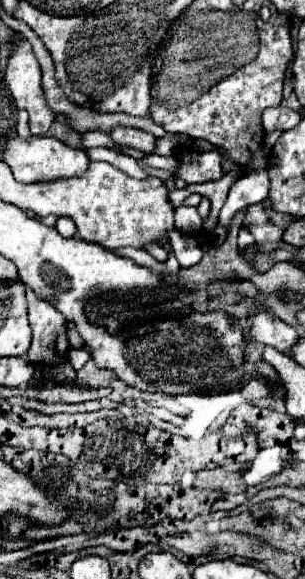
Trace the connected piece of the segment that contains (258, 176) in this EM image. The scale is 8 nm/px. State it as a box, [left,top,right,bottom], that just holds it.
[220,167,270,227]

